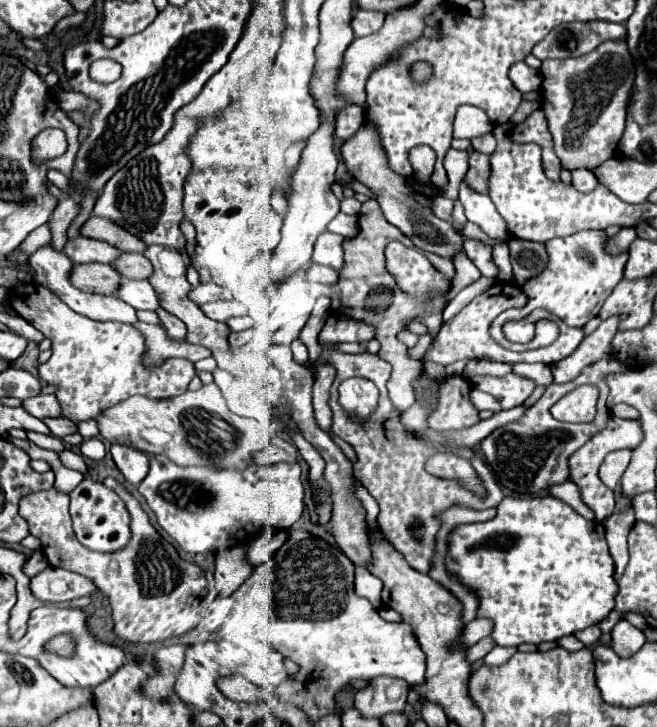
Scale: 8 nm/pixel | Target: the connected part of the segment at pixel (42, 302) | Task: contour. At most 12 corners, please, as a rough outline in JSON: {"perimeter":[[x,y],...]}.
{"perimeter":[[37,283],[11,307],[53,341],[39,377],[63,417],[85,421],[197,375],[187,359],[141,363],[143,335],[93,321]]}

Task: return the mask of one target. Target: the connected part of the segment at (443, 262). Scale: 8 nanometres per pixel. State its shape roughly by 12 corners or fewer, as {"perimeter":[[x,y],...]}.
{"perimeter":[[423,253],[439,273],[453,281],[455,267],[449,259]]}

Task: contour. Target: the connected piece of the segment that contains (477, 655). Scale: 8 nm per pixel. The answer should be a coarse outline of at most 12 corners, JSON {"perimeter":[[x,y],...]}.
{"perimeter":[[491,637],[481,639],[469,649],[471,663],[483,657],[495,647]]}

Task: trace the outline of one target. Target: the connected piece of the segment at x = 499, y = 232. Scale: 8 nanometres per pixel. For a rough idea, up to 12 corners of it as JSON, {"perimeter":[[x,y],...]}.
{"perimeter":[[461,183],[467,219],[491,239],[509,239],[505,219],[489,195]]}

